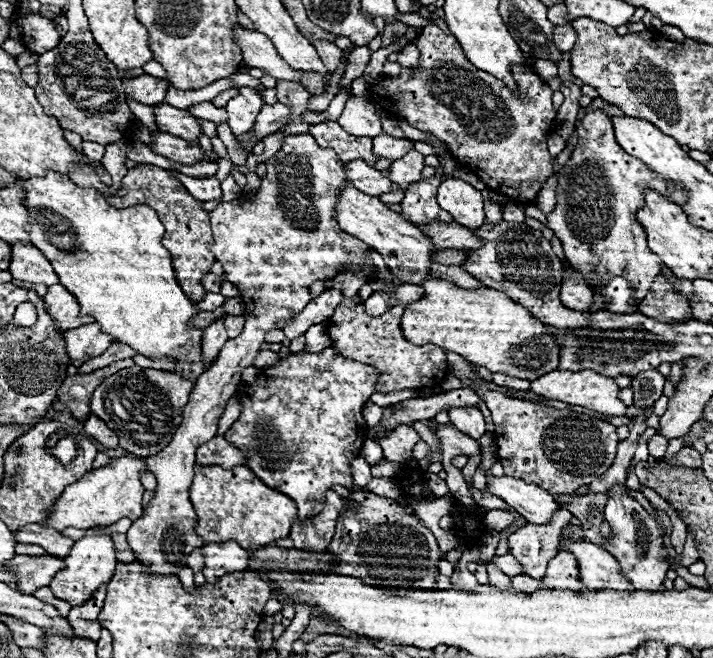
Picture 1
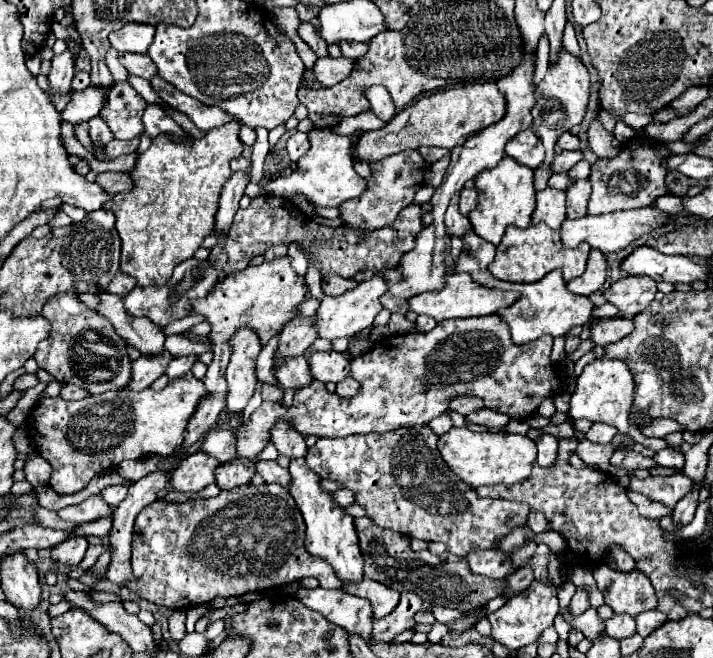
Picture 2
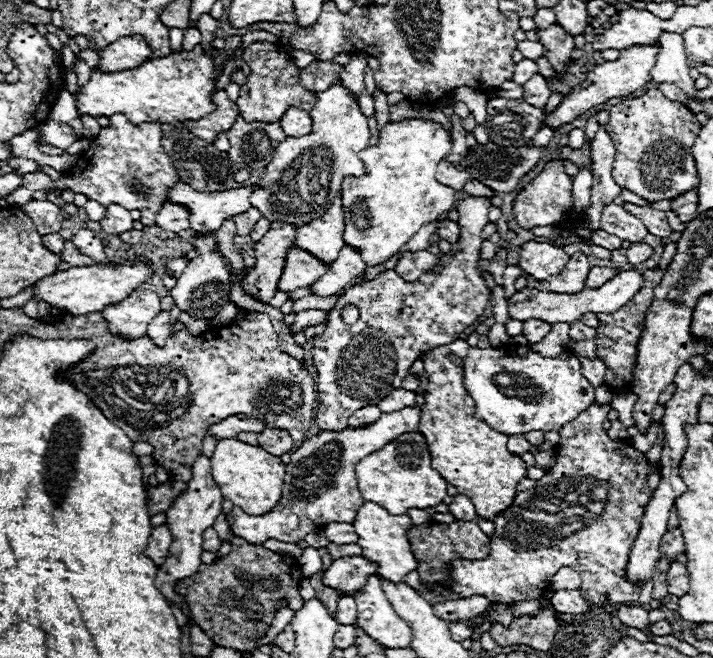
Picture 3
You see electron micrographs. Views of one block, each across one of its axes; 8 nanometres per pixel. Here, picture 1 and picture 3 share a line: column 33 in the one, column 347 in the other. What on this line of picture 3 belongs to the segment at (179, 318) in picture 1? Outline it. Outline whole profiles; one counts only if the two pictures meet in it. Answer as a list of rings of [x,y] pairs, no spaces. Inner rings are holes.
[[[406,118],[400,122],[388,122],[388,126],[384,126],[380,132],[378,146],[370,146],[360,152],[360,158],[364,162],[364,174],[356,178],[344,178],[342,182],[342,206],[344,206],[344,220],[346,220],[344,242],[358,248],[368,266],[386,262],[424,224],[436,220],[440,214],[446,214],[454,208],[456,192],[434,178],[438,162],[446,160],[450,150],[452,150],[452,136],[442,124],[432,120]]]

